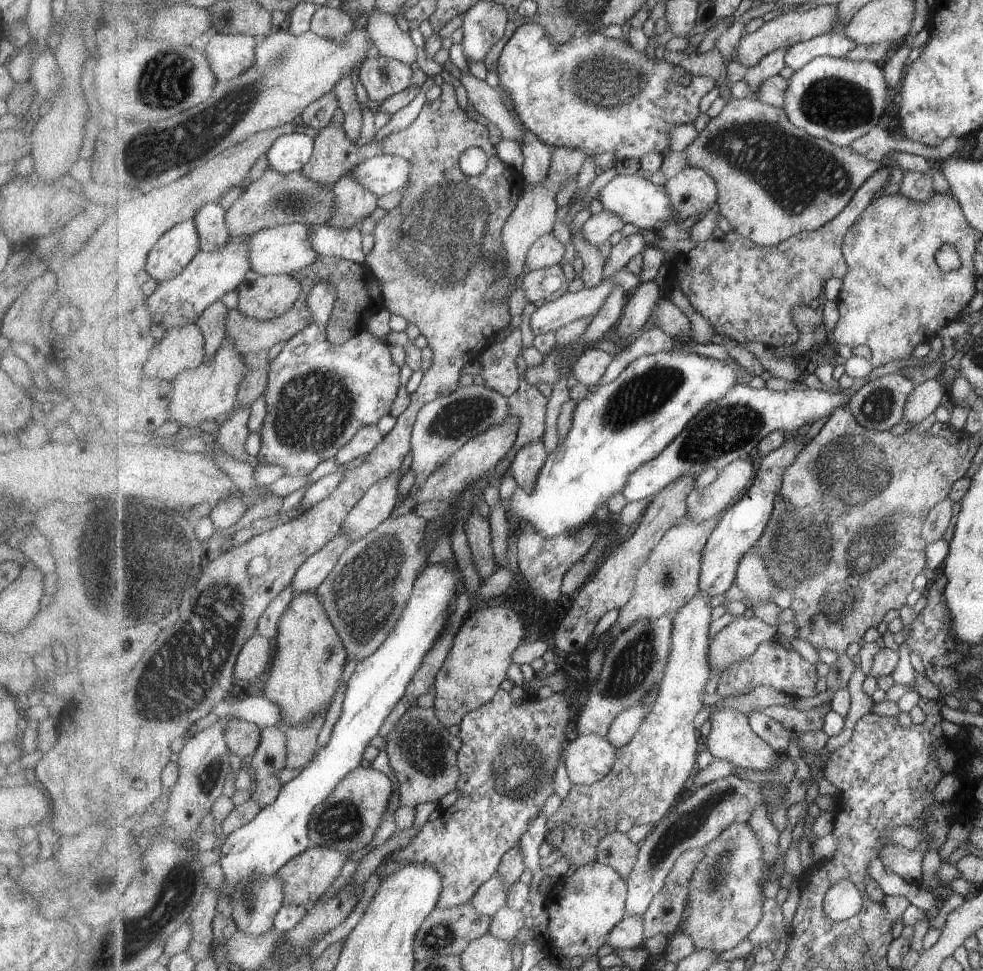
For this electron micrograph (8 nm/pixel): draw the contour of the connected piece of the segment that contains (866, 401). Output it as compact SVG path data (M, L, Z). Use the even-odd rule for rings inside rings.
M892 373L865 384L847 404L868 430L888 431L904 420L904 409L915 382Z

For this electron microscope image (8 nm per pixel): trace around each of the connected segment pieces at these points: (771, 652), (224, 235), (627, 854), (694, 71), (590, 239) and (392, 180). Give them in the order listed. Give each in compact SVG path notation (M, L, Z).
M774 639L763 642L753 656L727 670L727 673L723 673L719 678L716 692L725 698L739 694L747 695L756 687L768 685L792 698L807 699L817 695L817 690L815 690L817 680L819 680L819 676L817 676L817 668L814 664L805 660L799 652L783 648Z
M219 203L207 204L193 220L200 235L200 251L216 252L230 244L232 235L226 222L226 210Z
M609 833L598 845L598 862L611 866L627 880L637 864L640 843L635 844L625 833Z
M714 49L707 53L665 52L664 60L673 65L680 65L689 74L695 77L710 77L718 86L728 82L726 66L720 62L719 50Z
M603 209L585 222L582 226L582 236L588 244L600 248L615 232L621 232L625 226L625 222L617 214Z
M380 155L355 166L352 178L381 198L395 190L405 190L410 182L410 171L411 164L405 158Z

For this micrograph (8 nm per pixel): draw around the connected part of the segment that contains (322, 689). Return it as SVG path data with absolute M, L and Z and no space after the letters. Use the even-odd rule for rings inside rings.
M315 593L295 594L279 624L271 675L264 682L263 696L281 708L282 722L291 727L311 723L331 708L343 684L348 651Z

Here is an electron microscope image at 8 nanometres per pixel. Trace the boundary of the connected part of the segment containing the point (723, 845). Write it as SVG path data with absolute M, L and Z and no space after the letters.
M736 821L704 848L704 858L693 874L686 910L690 913L680 932L693 940L696 950L721 953L744 942L763 919L764 883L772 872L758 835L748 823Z

